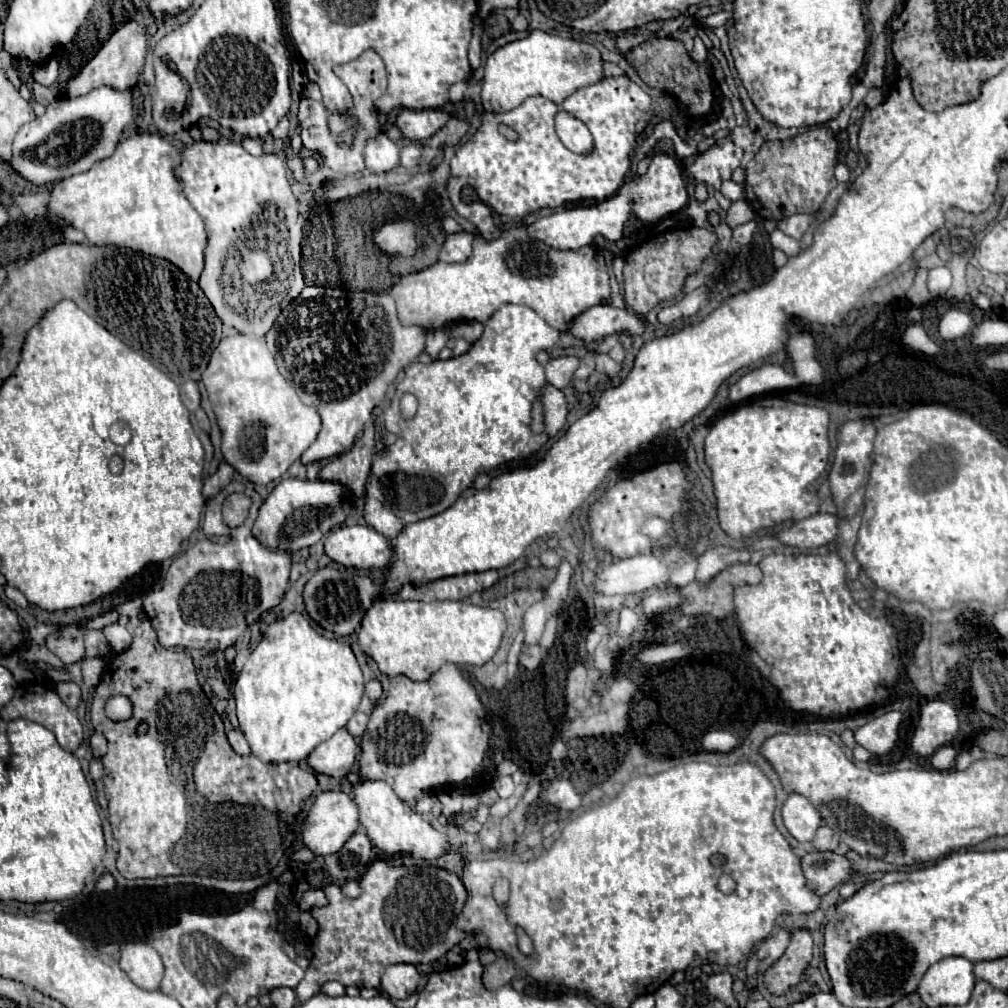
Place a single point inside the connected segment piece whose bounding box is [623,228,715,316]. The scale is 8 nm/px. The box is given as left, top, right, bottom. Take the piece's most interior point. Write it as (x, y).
(654, 273)

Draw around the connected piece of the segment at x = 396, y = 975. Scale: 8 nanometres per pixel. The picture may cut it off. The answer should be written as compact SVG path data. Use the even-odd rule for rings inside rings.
M393 964L385 970L381 978L381 988L397 1000L409 998L419 984L419 972L413 964Z

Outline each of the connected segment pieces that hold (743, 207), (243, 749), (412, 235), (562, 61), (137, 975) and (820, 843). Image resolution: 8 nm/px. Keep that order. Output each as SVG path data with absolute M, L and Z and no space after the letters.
M745 200L733 202L731 208L727 210L725 222L729 224L729 228L737 228L737 226L749 222L749 220L751 220L751 208L749 208L749 204Z
M231 730L231 732L227 732L227 738L229 738L231 748L233 748L237 754L241 754L241 756L249 756L249 754L251 754L249 744L247 744L245 736L243 736L239 730Z
M401 218L377 226L371 234L371 240L381 252L389 256L409 258L417 252L417 234L419 230L415 228L415 224L407 218Z
M531 30L529 36L509 42L495 50L485 64L483 76L483 108L487 112L509 112L529 96L543 96L553 102L565 100L577 88L603 78L601 54L595 46Z
M131 942L121 948L121 968L143 990L159 990L165 972L157 950L145 942Z
M821 826L813 838L813 846L817 850L837 850L839 846L839 836L833 828L829 826Z

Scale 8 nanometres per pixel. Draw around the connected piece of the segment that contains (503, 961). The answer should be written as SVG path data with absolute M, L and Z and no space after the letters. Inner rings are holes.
M503 956L491 962L489 966L485 966L485 972L483 972L483 984L489 990L497 990L509 984L513 978L515 978L515 966L509 958L503 958Z

